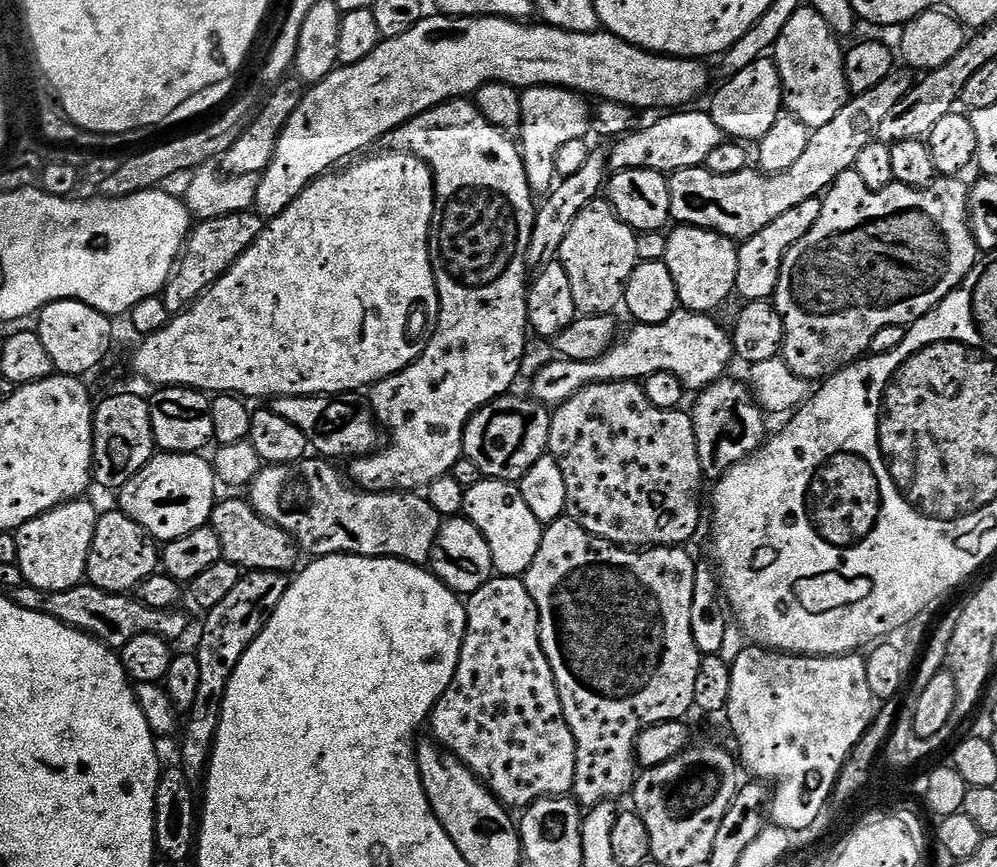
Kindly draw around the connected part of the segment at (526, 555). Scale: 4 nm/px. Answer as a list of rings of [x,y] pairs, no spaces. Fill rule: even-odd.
[[[482,478],[474,486],[464,490],[464,519],[474,522],[482,530],[482,538],[490,545],[490,558],[494,558],[496,572],[502,576],[523,577],[538,546],[542,546],[545,525],[534,518],[526,498],[522,498],[519,483],[511,480],[493,480]]]

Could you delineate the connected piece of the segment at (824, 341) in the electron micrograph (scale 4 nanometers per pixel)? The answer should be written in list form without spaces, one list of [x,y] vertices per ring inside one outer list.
[[[855,170],[837,171],[836,179],[832,181],[827,192],[823,193],[822,199],[819,201],[819,204],[821,203],[820,213],[817,214],[816,221],[811,221],[808,224],[807,234],[798,238],[798,242],[794,242],[794,246],[790,246],[790,250],[782,262],[782,274],[778,278],[776,287],[774,303],[784,327],[782,358],[790,366],[790,370],[794,370],[794,374],[798,374],[810,382],[827,380],[834,373],[840,372],[849,364],[855,364],[857,360],[861,359],[868,352],[870,342],[874,338],[874,334],[878,334],[878,330],[882,330],[886,326],[894,326],[899,329],[901,326],[912,325],[918,318],[922,318],[927,312],[937,308],[964,281],[966,274],[970,274],[970,270],[977,262],[978,249],[968,225],[969,185],[963,184],[962,181],[963,179],[960,178],[937,178],[926,188],[912,188],[908,184],[895,182],[888,182],[885,188],[871,188],[868,185],[871,183]]]

